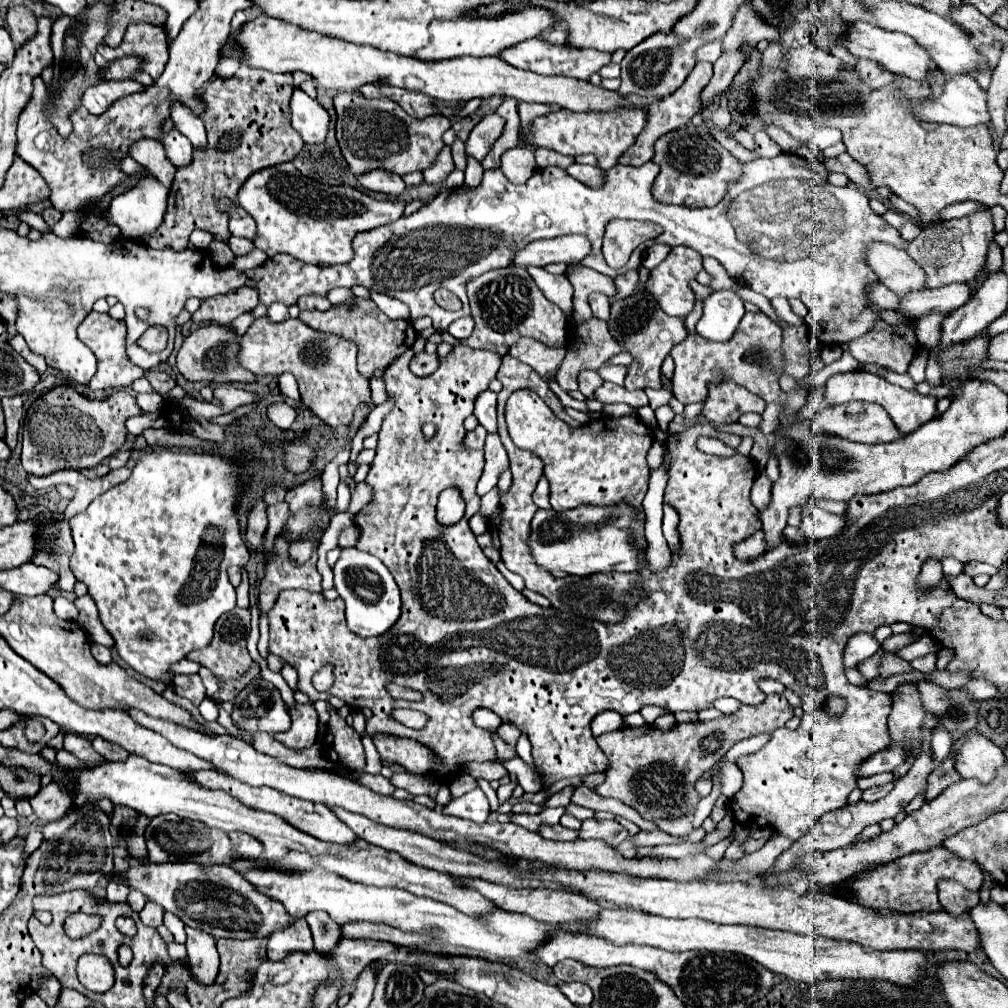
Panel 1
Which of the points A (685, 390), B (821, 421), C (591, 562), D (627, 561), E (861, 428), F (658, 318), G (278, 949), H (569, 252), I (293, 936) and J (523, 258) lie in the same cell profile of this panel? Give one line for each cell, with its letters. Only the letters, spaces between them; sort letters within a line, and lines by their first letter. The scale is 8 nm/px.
A
B E
C D
F
G I
H J

